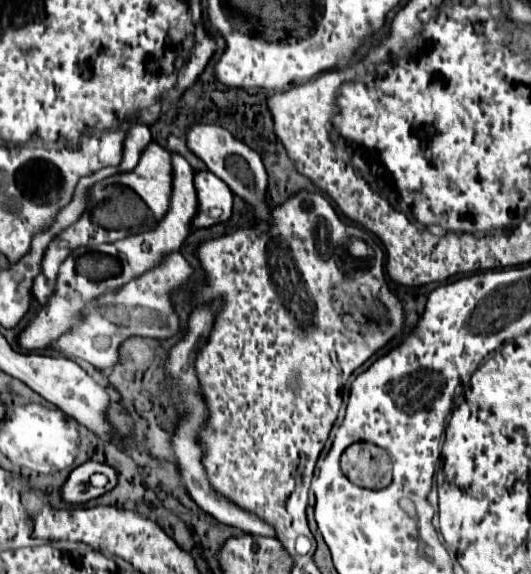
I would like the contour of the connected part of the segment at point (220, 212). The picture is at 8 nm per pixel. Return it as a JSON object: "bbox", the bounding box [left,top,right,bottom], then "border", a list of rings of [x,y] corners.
{"bbox":[191,170,233,230],"border":[[[209,170],[195,172],[193,180],[195,180],[195,192],[197,192],[199,206],[191,220],[191,230],[229,220],[231,208],[233,208],[233,196],[231,196],[229,186],[221,182]]]}

